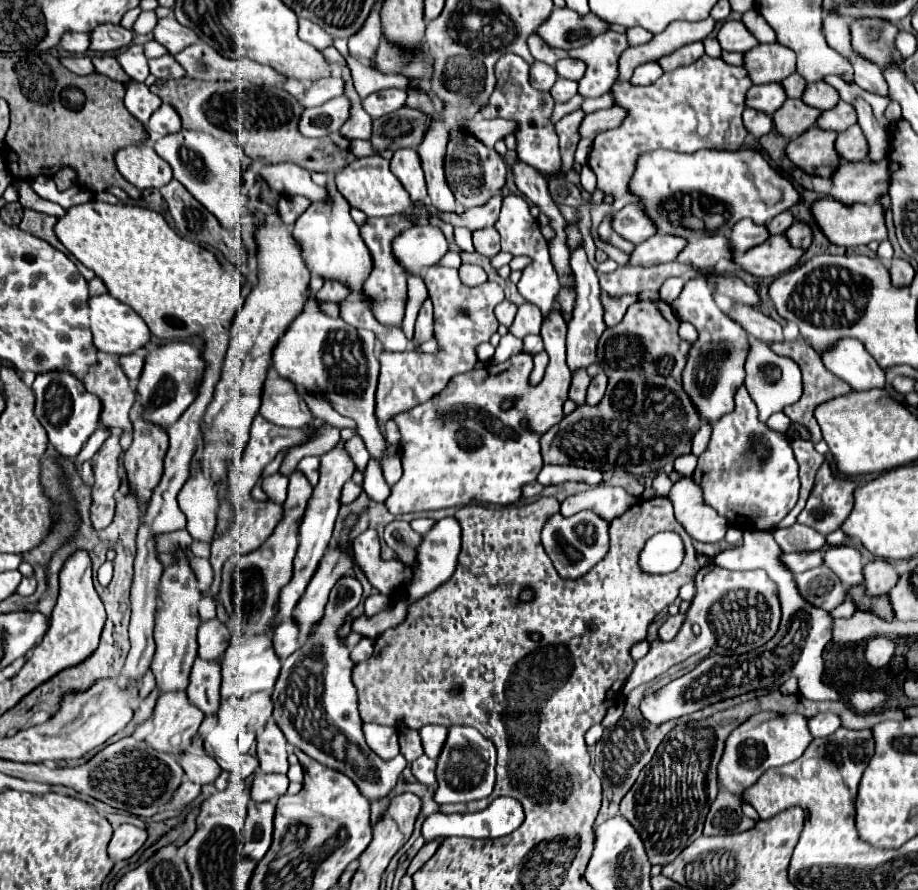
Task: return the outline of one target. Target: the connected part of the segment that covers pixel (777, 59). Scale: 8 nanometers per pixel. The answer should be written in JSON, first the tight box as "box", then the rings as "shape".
{"box":[745,45,795,85],"shape":[[[759,45],[755,51],[745,53],[745,67],[755,85],[780,83],[795,73],[795,53],[781,45]]]}

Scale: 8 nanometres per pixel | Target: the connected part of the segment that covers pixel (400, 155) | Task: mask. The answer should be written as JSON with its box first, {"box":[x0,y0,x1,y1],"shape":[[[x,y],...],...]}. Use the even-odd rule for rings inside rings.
{"box":[391,149,427,201],"shape":[[[397,149],[391,157],[391,171],[409,191],[411,201],[427,201],[425,177],[421,169],[421,159],[415,149]]]}

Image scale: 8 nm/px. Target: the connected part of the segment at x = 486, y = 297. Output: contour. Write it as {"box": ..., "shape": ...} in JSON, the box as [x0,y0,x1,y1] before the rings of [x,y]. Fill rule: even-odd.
{"box":[375,265,505,437],"shape":[[[441,265],[427,269],[423,281],[427,285],[429,297],[435,307],[435,339],[441,345],[441,351],[433,355],[415,353],[415,351],[409,351],[409,353],[383,351],[383,355],[379,355],[381,373],[379,373],[377,399],[375,399],[377,401],[375,417],[383,437],[385,437],[387,421],[435,397],[439,391],[447,387],[451,377],[471,371],[477,363],[475,347],[483,341],[489,341],[489,337],[497,333],[497,327],[499,327],[499,321],[493,309],[497,303],[505,299],[505,295],[497,283],[487,281],[479,287],[465,287],[457,277],[457,269],[441,267]]]}

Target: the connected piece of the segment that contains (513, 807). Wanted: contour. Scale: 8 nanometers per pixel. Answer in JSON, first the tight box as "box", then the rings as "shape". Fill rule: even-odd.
{"box":[421,797,523,841],"shape":[[[499,797],[495,799],[487,809],[477,811],[477,813],[457,813],[457,815],[443,815],[443,813],[433,813],[423,821],[421,835],[425,841],[433,839],[447,839],[447,837],[473,837],[473,839],[495,839],[509,835],[523,823],[523,809],[519,807],[519,801],[511,797]]]}

